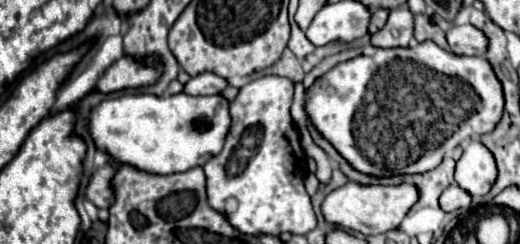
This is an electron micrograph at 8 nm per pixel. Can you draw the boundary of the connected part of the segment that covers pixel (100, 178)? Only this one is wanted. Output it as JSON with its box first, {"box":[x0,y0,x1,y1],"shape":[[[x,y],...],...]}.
{"box":[86,165,114,209],"shape":[[[104,165],[104,167],[96,169],[92,179],[88,181],[86,197],[98,209],[110,207],[110,201],[114,201],[114,193],[110,193],[110,177],[114,177],[114,167],[112,165]]]}

